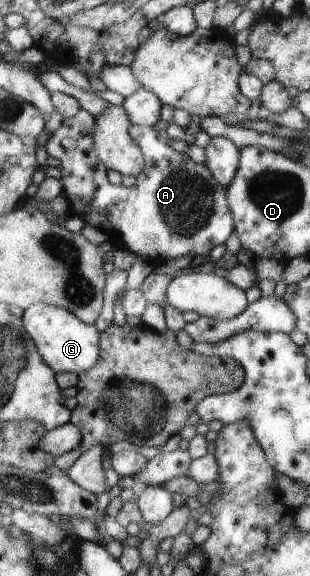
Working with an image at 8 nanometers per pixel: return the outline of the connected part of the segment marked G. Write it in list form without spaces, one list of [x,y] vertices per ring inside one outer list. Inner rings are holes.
[[[34,304],[23,310],[24,328],[33,339],[41,358],[55,373],[76,374],[91,370],[100,361],[101,332],[94,324],[85,324],[60,306]]]

